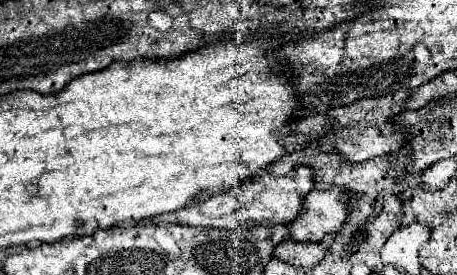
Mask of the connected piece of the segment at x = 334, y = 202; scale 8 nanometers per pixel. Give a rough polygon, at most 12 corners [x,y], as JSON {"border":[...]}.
{"border":[[339,187],[313,189],[289,223],[293,241],[331,239],[347,217]]}

